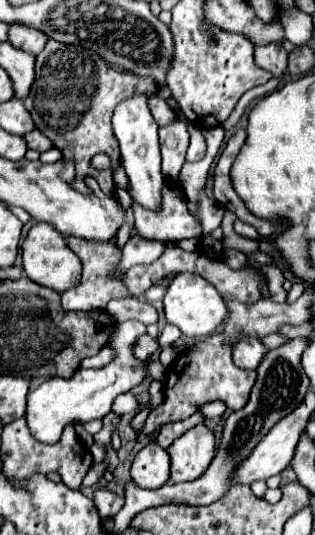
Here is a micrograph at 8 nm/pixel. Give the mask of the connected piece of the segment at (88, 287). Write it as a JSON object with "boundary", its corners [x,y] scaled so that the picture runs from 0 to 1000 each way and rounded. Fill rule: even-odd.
{"boundary":[[[213,441],[213,456],[263,490],[263,520],[257,520],[257,531],[244,538],[194,550],[194,572],[206,579],[263,579],[263,583],[289,583],[295,576],[333,579],[346,561],[378,561],[378,557],[410,557],[416,553],[397,538],[390,512],[365,516],[365,501],[384,486],[384,467],[371,464],[371,445],[365,441],[359,441],[359,449],[333,449],[333,452],[321,452],[321,449],[257,449],[251,441]]]}

